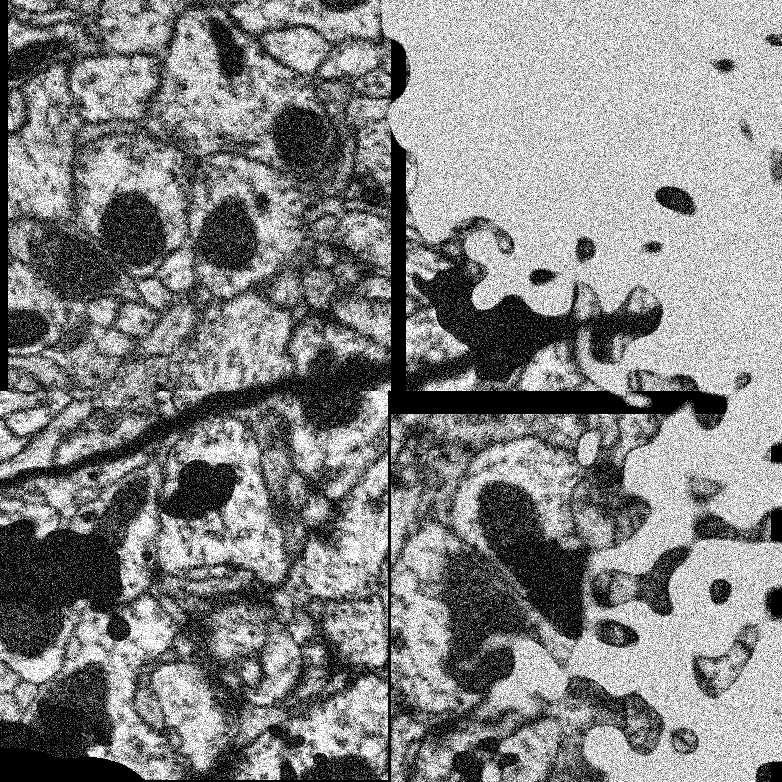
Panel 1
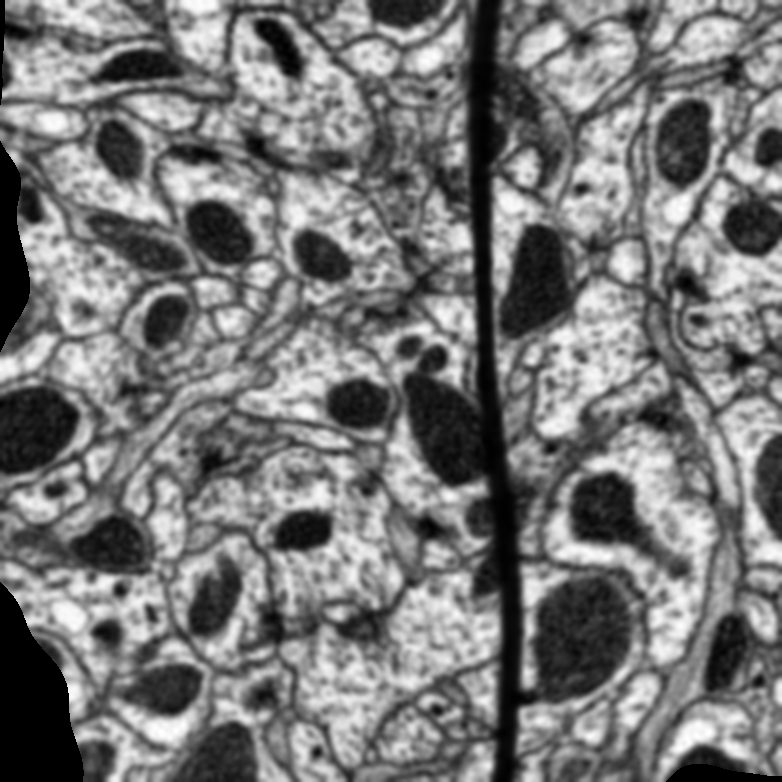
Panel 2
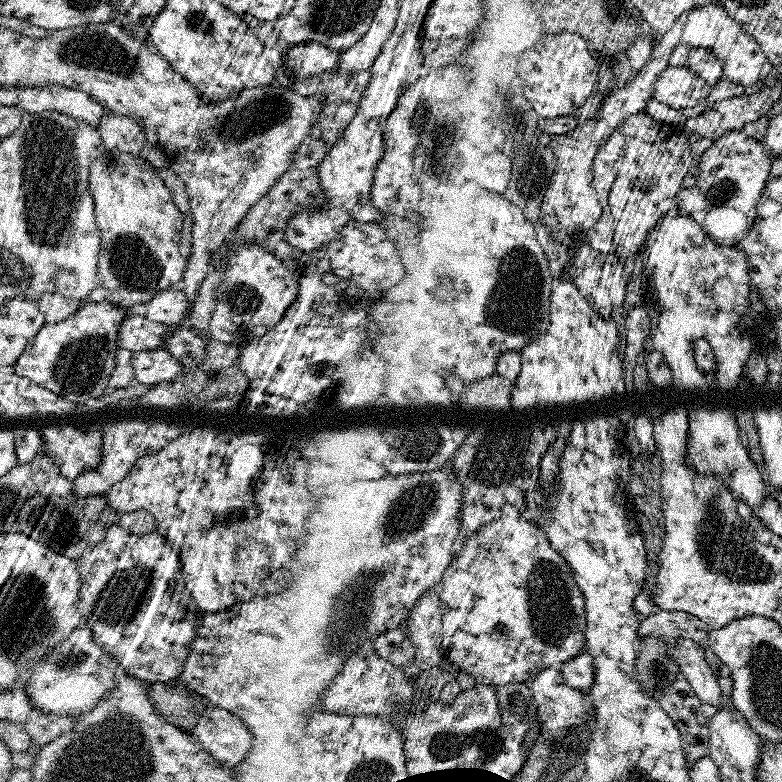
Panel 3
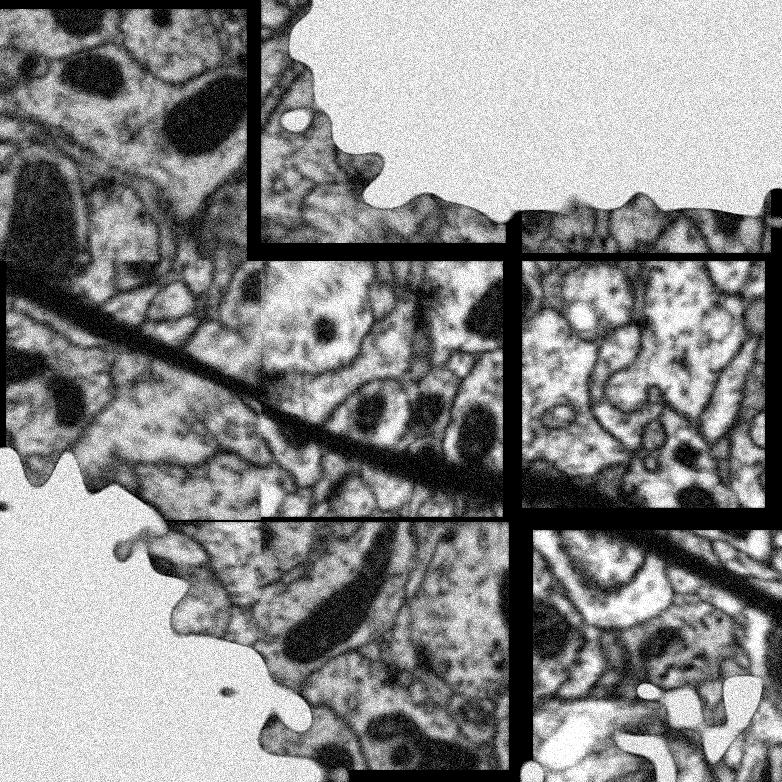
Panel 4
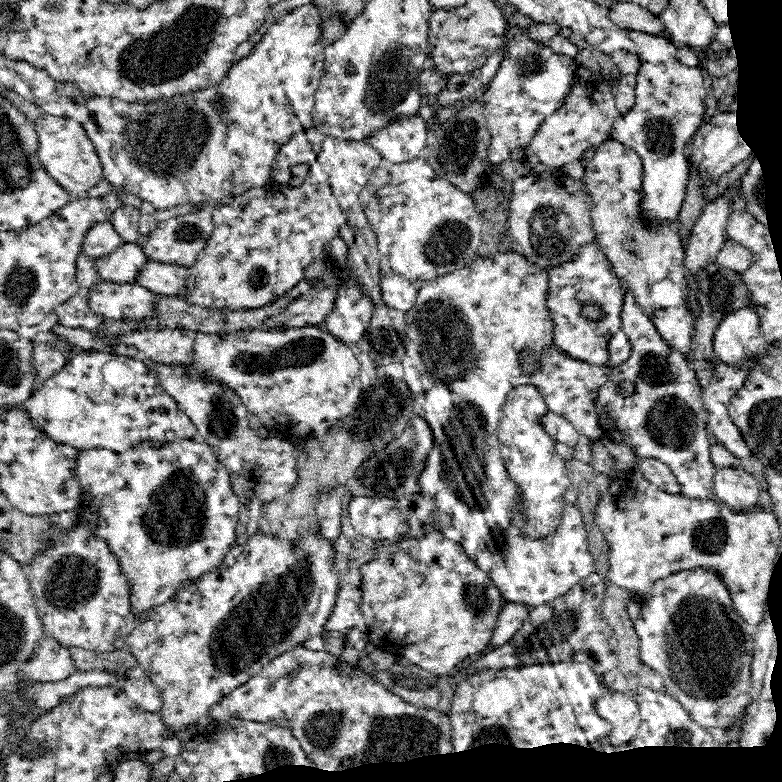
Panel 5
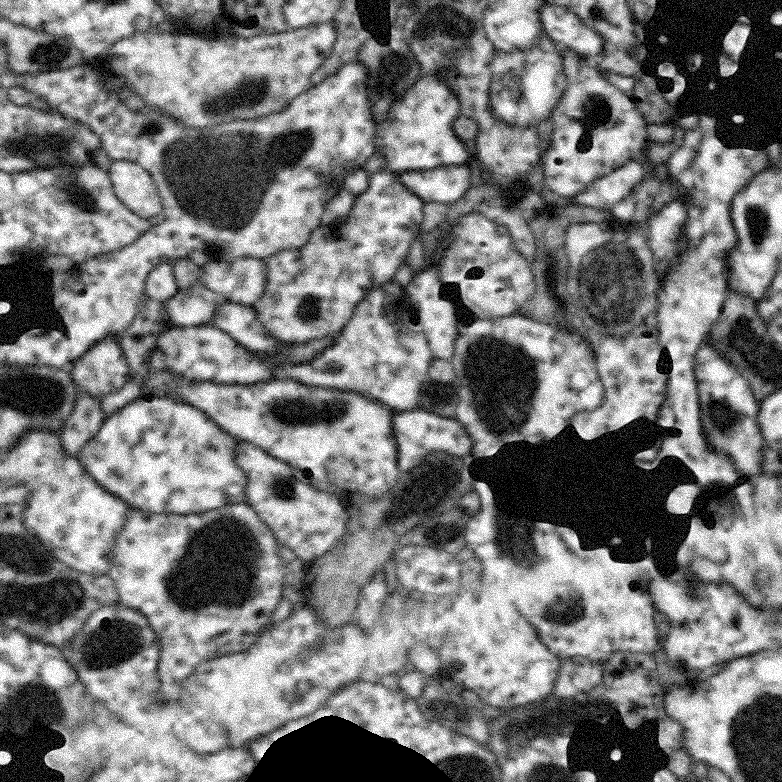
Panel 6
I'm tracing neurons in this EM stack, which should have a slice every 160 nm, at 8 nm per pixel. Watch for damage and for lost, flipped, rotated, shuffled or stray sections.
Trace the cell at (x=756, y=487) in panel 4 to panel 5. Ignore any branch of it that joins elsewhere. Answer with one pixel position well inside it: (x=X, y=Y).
(x=727, y=380)

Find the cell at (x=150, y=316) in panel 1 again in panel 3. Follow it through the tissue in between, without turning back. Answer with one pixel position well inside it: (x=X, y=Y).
(x=156, y=367)

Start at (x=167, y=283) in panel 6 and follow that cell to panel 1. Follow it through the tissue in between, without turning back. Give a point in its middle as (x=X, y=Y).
(x=177, y=272)

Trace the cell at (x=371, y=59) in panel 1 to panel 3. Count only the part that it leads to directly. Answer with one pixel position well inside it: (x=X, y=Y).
(x=362, y=56)

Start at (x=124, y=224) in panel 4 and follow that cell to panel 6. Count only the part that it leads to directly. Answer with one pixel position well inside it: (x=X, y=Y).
(x=133, y=185)

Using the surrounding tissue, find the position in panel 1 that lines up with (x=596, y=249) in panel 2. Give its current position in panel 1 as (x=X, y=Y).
(x=587, y=303)

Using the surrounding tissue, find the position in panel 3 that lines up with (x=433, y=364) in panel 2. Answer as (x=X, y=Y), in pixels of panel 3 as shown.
(x=349, y=389)

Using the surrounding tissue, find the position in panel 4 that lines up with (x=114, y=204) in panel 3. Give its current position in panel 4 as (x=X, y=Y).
(x=104, y=226)

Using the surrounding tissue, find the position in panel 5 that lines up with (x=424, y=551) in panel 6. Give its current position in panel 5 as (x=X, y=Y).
(x=368, y=497)

